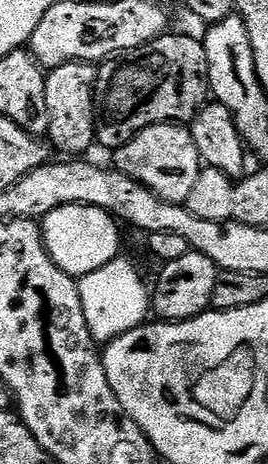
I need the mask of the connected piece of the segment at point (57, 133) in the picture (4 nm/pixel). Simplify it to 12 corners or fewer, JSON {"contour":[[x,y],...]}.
{"contour":[[95,64],[46,73],[47,140],[84,155],[96,139]]}

